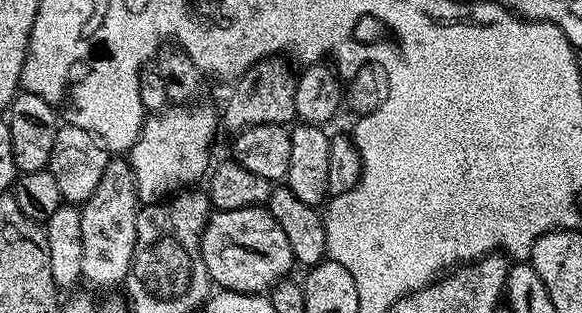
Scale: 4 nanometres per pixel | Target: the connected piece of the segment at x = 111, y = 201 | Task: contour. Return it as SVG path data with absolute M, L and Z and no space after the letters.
M111 158L108 162L108 166L104 170L104 178L100 178L100 186L96 186L96 190L92 194L92 198L88 198L86 203L81 205L82 217L80 218L80 231L82 240L84 242L84 262L82 263L82 280L85 283L90 283L91 289L94 288L110 288L106 290L114 290L114 288L123 283L126 277L130 275L130 263L134 257L134 251L136 250L136 218L138 217L138 209L140 205L138 202L138 192L134 189L134 175L130 169L129 159L126 158Z

